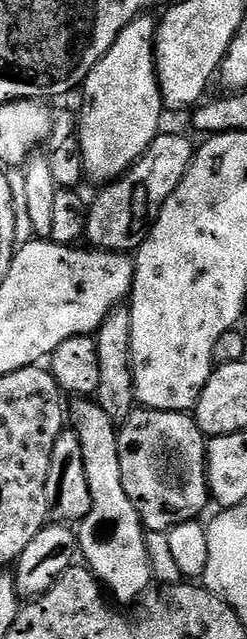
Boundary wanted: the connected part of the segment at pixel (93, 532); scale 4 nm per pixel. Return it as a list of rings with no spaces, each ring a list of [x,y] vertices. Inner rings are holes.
[[[75,397],[70,402],[69,427],[79,436],[81,457],[85,457],[85,477],[89,481],[91,494],[91,507],[77,523],[78,554],[83,554],[82,562],[112,596],[115,594],[120,599],[120,604],[130,599],[138,600],[152,586],[151,567],[147,564],[147,551],[143,548],[145,528],[125,493],[125,485],[121,485],[116,420],[101,409],[94,398]]]

